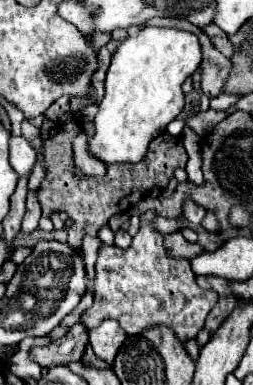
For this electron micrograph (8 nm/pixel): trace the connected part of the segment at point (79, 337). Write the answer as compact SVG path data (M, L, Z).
M77 323L67 331L67 335L63 339L53 341L45 347L33 347L31 359L45 369L57 367L57 365L67 365L71 361L81 361L87 343L89 341L87 341L85 325Z

